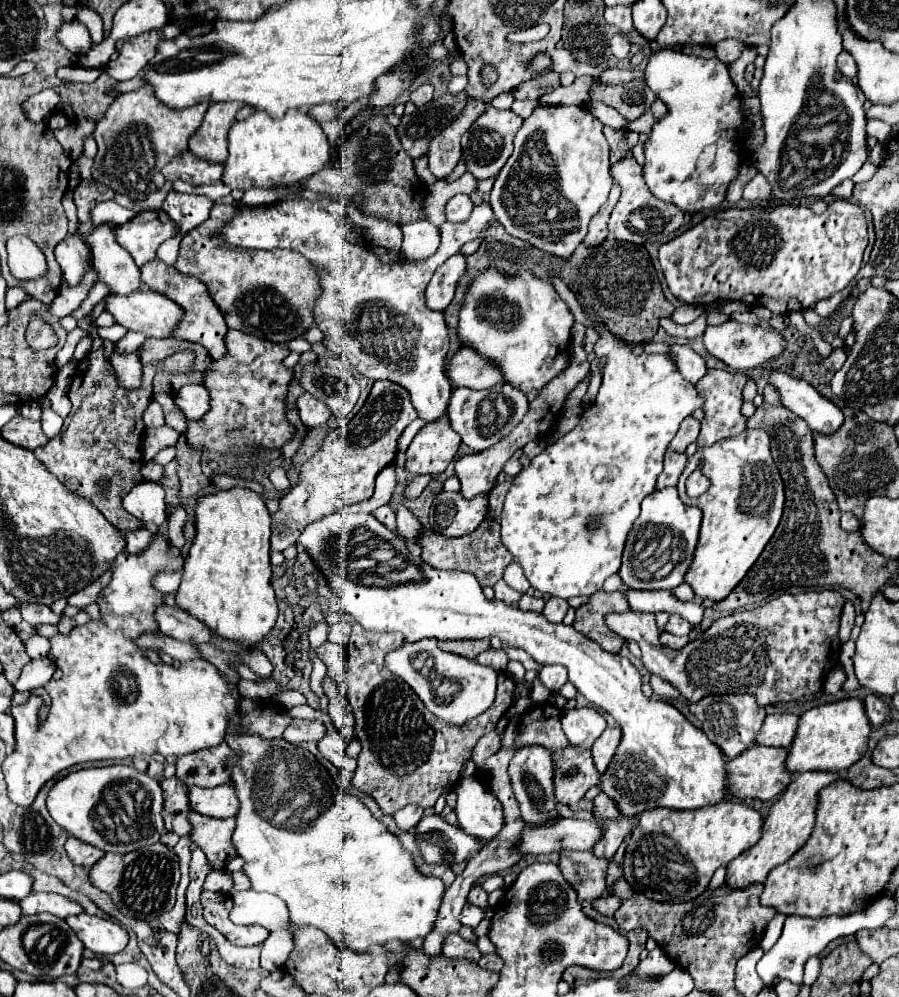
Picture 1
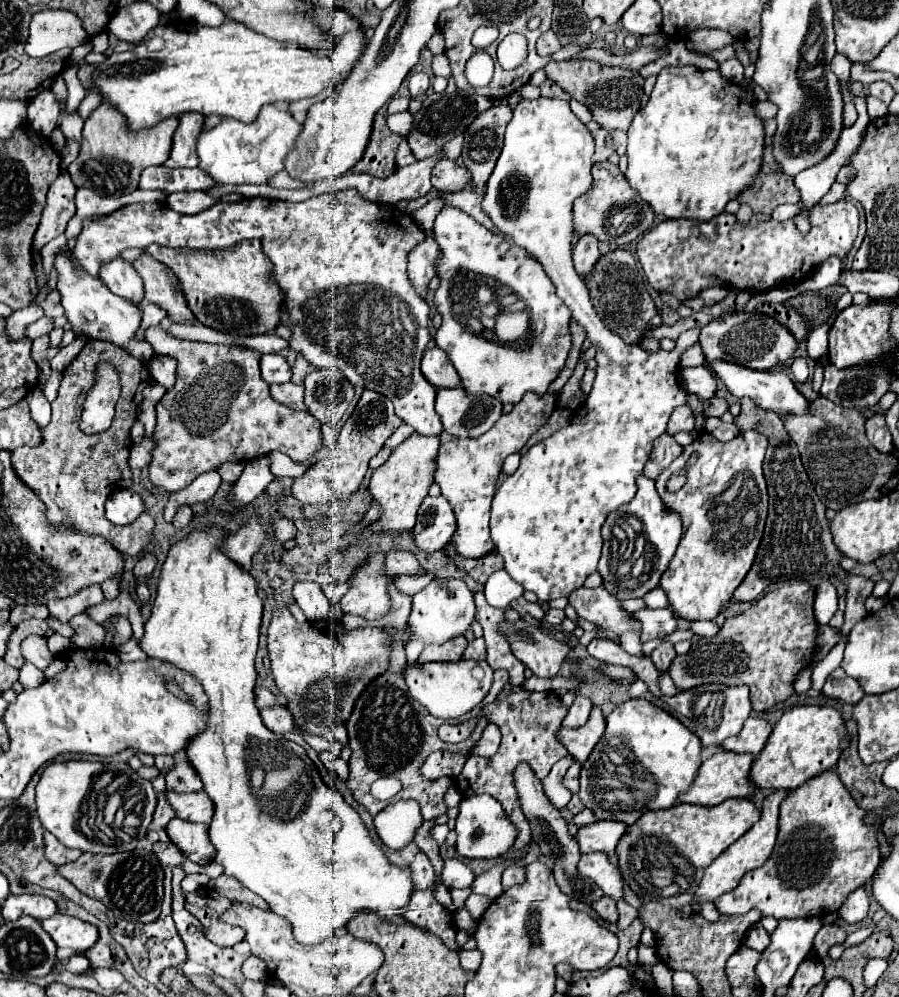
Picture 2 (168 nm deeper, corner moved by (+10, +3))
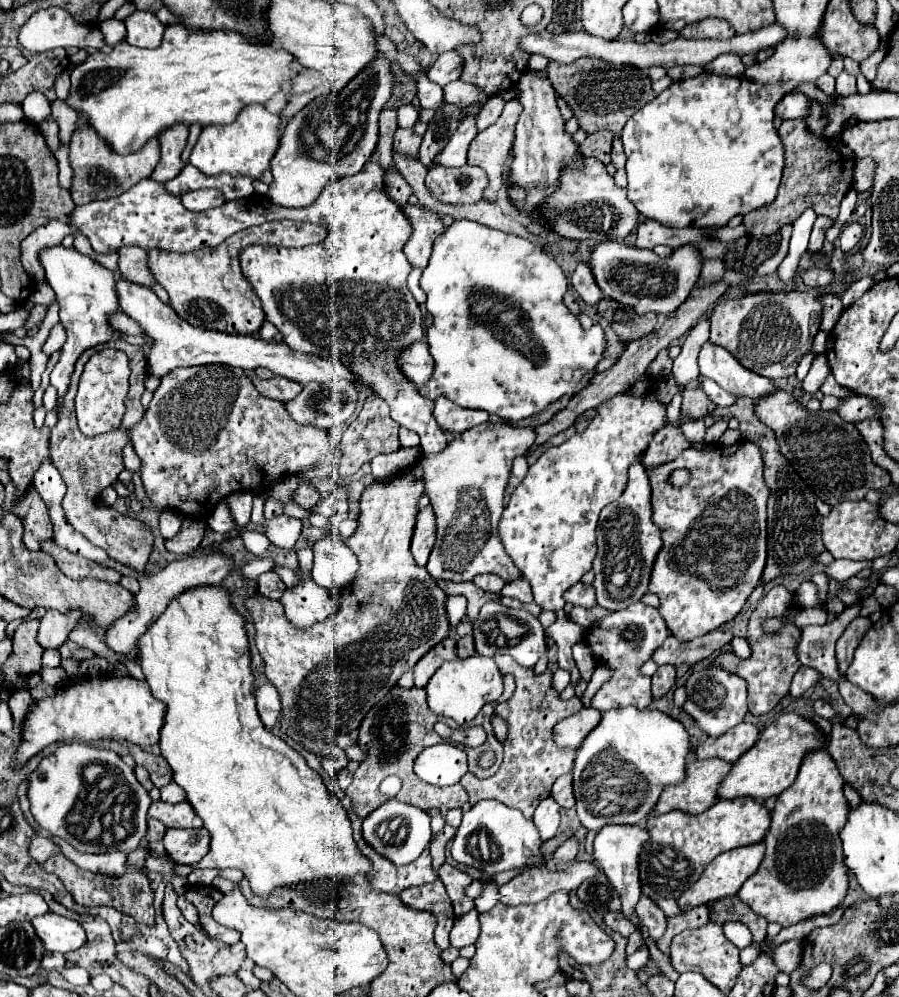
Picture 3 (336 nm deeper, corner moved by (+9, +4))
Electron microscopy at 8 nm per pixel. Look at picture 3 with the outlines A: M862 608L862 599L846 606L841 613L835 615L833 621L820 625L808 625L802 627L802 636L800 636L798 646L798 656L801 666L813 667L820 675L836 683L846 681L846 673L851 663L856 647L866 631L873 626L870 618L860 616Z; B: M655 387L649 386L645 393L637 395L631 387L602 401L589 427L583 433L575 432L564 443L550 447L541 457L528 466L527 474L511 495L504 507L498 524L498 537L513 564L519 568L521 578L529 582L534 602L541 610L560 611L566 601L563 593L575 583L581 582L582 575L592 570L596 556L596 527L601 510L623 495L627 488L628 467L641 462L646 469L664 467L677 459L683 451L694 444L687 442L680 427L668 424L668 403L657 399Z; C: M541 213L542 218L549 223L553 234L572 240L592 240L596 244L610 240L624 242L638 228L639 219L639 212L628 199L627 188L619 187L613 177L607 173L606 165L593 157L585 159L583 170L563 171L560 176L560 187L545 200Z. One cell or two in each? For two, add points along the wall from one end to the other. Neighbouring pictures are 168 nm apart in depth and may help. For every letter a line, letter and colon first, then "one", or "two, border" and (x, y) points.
A: two, border (859, 616), (857, 615), (845, 627), (835, 643), (836, 663), (843, 674)
B: two, border (667, 424), (654, 434), (639, 459), (640, 461)
C: one

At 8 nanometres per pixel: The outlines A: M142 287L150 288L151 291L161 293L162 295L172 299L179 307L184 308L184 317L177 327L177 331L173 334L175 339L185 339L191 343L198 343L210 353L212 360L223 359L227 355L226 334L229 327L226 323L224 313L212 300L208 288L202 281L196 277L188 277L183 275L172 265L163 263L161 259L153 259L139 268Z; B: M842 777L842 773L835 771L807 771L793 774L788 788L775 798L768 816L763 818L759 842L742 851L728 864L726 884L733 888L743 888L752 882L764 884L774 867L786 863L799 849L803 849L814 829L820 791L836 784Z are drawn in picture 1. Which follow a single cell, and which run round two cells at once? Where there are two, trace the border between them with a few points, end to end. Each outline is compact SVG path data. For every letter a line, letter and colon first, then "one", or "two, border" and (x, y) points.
A: one
B: one

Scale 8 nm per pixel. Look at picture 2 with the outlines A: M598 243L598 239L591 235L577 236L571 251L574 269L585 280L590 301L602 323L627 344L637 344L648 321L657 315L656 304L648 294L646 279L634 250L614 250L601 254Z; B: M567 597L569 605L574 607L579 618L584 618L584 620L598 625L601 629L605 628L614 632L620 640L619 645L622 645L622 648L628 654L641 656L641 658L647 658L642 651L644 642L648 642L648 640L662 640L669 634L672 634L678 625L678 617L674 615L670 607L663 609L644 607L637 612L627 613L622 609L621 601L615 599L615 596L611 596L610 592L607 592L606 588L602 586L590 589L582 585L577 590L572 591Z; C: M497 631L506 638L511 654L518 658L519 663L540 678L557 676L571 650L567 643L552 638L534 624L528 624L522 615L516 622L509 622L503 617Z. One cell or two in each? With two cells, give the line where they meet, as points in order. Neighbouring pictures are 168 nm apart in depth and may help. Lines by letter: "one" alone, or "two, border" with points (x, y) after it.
A: two, border (602, 254), (593, 265), (586, 280)
B: two, border (630, 613), (629, 615), (639, 625), (638, 638), (642, 643)
C: one

